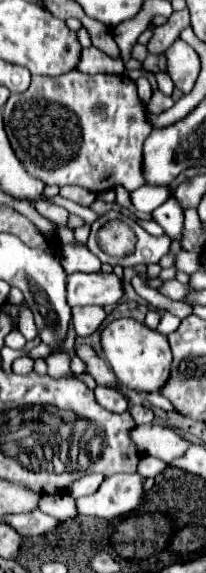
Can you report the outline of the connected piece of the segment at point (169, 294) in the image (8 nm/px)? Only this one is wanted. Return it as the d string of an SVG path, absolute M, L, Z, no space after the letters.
M164 280L162 286L158 288L158 292L164 294L166 298L170 298L170 300L180 300L180 298L184 298L184 294L186 294L188 290L190 290L190 288L188 288L186 284L180 284L178 280Z

